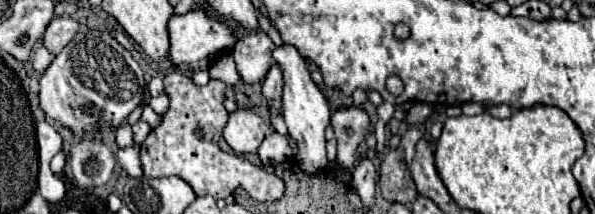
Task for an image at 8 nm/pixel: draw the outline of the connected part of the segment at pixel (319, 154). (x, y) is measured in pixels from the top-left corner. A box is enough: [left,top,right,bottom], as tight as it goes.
[274,44,330,174]

